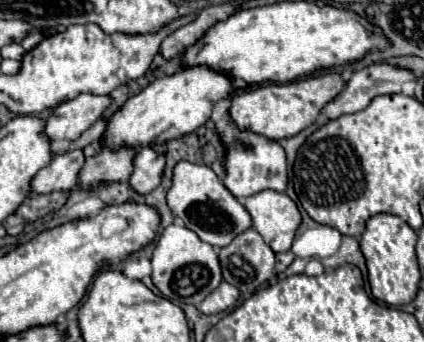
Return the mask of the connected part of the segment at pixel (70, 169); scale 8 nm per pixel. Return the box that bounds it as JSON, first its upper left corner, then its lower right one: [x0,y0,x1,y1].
[32,150,84,192]

